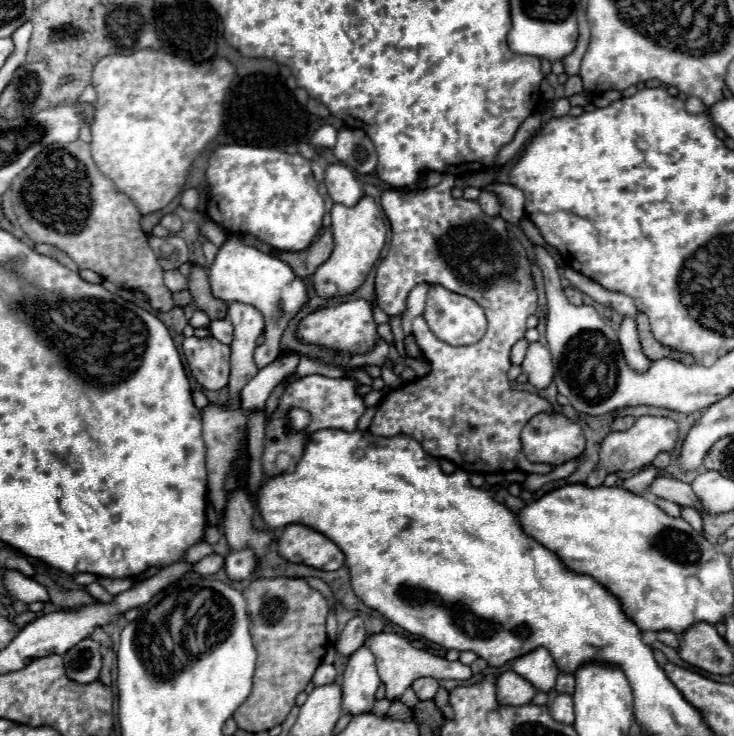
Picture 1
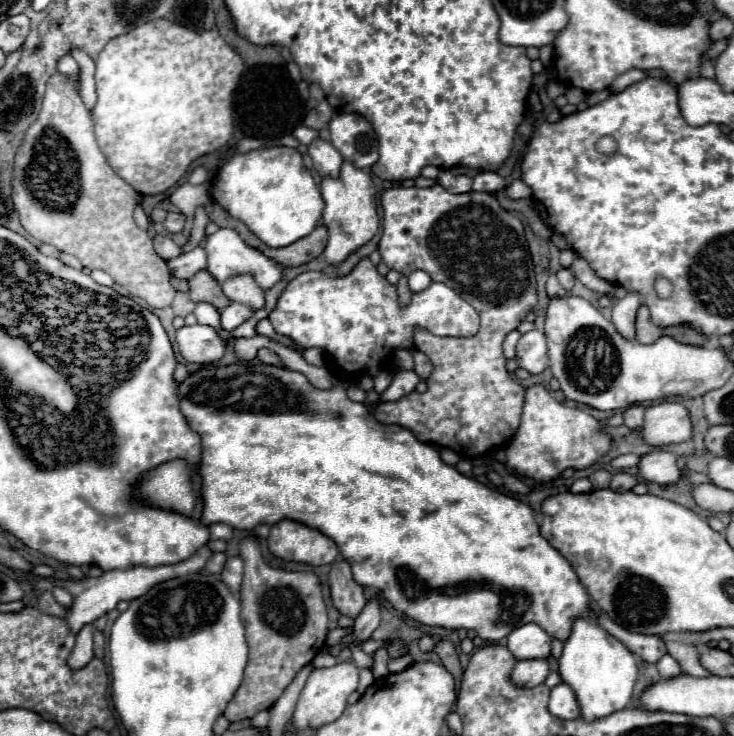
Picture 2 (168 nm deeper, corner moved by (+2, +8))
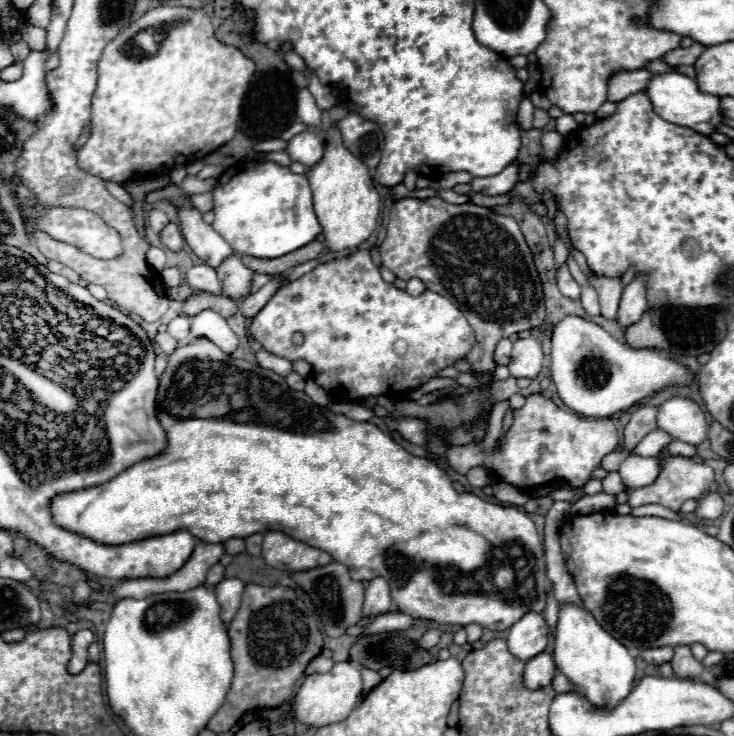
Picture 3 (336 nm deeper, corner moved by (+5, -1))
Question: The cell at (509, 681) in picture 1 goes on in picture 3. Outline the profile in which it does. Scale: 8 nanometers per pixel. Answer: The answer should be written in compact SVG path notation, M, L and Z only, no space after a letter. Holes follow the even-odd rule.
M541 652L525 664L523 684L531 690L537 690L537 688L549 686L553 676L555 676L555 662L547 652Z

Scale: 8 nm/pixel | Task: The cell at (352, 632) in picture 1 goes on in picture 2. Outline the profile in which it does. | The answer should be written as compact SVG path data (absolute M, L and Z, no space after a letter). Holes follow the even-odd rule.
M346 559L332 563L328 585L334 607L348 617L358 617L358 611L362 611L362 607L366 605L366 597L362 585L352 579L352 571Z

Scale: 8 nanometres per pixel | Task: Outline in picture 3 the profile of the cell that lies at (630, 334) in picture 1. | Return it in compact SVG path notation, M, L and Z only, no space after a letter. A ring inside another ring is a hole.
M637 274L631 280L631 284L627 284L625 290L623 290L619 312L617 312L617 324L619 324L619 328L625 330L627 326L635 324L645 310L647 310L645 276L643 274Z

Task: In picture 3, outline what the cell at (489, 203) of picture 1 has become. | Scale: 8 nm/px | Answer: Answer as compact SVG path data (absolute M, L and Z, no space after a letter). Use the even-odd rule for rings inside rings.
M509 164L501 174L495 176L487 176L487 178L473 178L469 196L475 194L487 194L487 196L499 196L499 194L507 194L517 182L517 164Z

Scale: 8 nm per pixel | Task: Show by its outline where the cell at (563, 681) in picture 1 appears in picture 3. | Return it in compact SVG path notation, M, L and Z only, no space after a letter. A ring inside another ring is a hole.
M549 592L549 600L547 600L547 608L543 612L543 618L545 618L549 630L553 632L555 630L555 624L559 620L559 602L553 598L553 592Z

